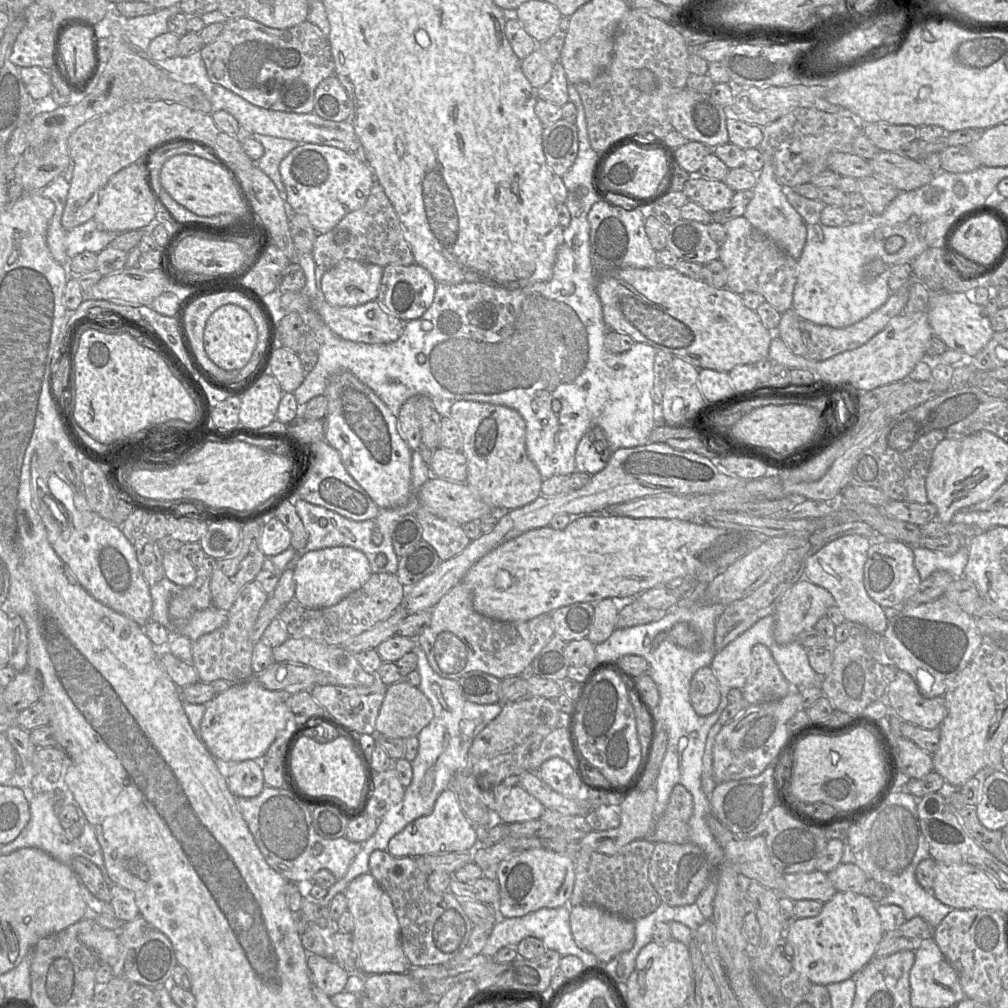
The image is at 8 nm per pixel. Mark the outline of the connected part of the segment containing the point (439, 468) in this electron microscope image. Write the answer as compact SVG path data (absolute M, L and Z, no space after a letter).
M438 447L433 451L429 464L430 473L453 482L466 482L468 474L467 459L462 451L449 451Z

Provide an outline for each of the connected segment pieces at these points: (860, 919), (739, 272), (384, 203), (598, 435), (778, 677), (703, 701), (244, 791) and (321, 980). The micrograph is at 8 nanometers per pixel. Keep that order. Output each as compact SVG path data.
M837 891L831 900L824 903L818 916L798 918L785 931L784 937L793 947L792 969L804 974L813 984L828 986L854 978L870 962L883 937L883 927L874 901L861 893Z
M744 216L730 219L723 225L726 238L720 245L719 260L727 271L726 287L739 295L759 293L781 314L791 309L797 282L797 260L754 228Z
M377 180L362 208L348 213L332 230L317 236L311 255L316 265L324 269L332 268L343 259L357 260L382 267L408 266L414 263L414 256L404 237L399 218Z
M593 426L578 443L575 456L576 470L595 475L607 466L612 454L603 429Z
M755 644L751 650L751 672L742 688L743 698L749 704L772 702L785 697L791 689L770 650Z
M710 666L698 669L690 682L690 702L700 716L713 714L721 700L719 683Z
M256 760L229 763L226 766L227 786L234 797L252 798L265 787L262 764Z
M308 954L307 965L313 974L317 987L328 997L345 991L348 972L334 959Z

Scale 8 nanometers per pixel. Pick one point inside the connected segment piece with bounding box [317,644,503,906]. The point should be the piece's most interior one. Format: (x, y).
(443, 748)

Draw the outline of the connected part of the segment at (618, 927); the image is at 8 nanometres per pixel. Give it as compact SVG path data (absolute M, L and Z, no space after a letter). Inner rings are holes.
M596 905L571 907L570 925L578 947L595 955L601 962L609 962L615 956L632 949L635 943L635 921L613 915Z

